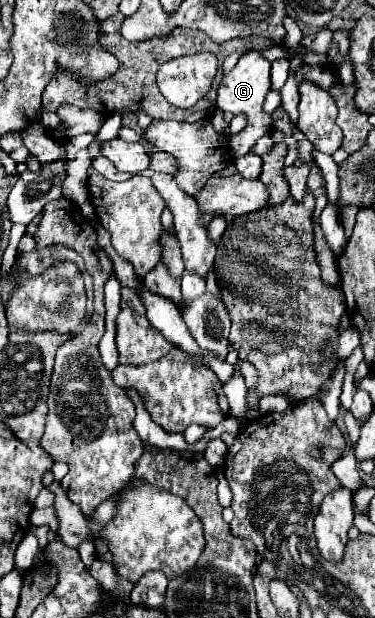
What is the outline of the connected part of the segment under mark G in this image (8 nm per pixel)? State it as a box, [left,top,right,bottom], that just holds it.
[217,52,271,158]

